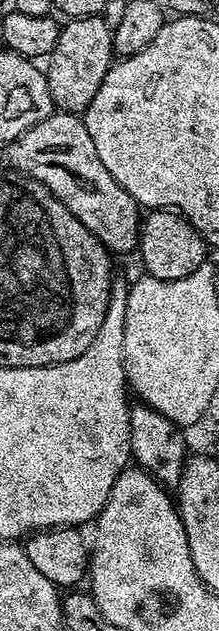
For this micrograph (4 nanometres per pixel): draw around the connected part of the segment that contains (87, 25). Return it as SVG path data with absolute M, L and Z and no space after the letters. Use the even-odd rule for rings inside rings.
M103 17L73 18L60 27L58 44L46 62L48 87L53 107L64 112L83 112L88 109L94 92L102 88L102 80L114 61L112 30Z

